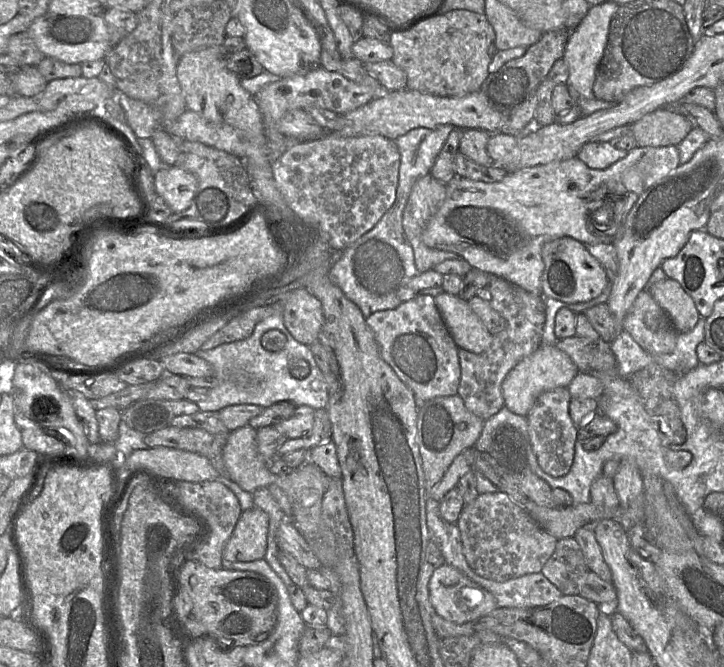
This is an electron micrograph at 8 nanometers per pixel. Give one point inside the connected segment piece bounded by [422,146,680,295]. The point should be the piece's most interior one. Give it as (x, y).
(500, 228)

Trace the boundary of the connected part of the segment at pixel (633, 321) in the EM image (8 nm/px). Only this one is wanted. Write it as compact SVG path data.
M648 290L638 294L622 322L622 328L645 351L656 355L672 353L679 335L669 315Z

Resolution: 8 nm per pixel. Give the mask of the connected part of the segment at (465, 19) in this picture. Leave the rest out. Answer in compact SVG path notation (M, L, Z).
M453 10L425 20L413 29L390 35L389 45L393 49L391 61L407 75L407 88L440 97L462 97L479 91L489 75L488 66L497 49L495 32L485 14L468 10Z

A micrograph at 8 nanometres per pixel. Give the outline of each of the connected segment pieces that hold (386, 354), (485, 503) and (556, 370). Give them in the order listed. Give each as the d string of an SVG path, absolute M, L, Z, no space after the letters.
M419 295L391 310L377 311L366 318L379 346L382 359L413 392L418 403L435 397L452 396L460 382L459 347L454 342L434 297Z
M501 491L479 494L471 504L463 507L456 525L460 531L463 553L468 565L479 576L496 582L541 572L557 543L557 539L548 534L526 510Z
M542 343L506 376L502 383L504 406L517 415L527 416L540 394L558 387L568 387L578 373L576 365L566 353L559 350L556 345Z

